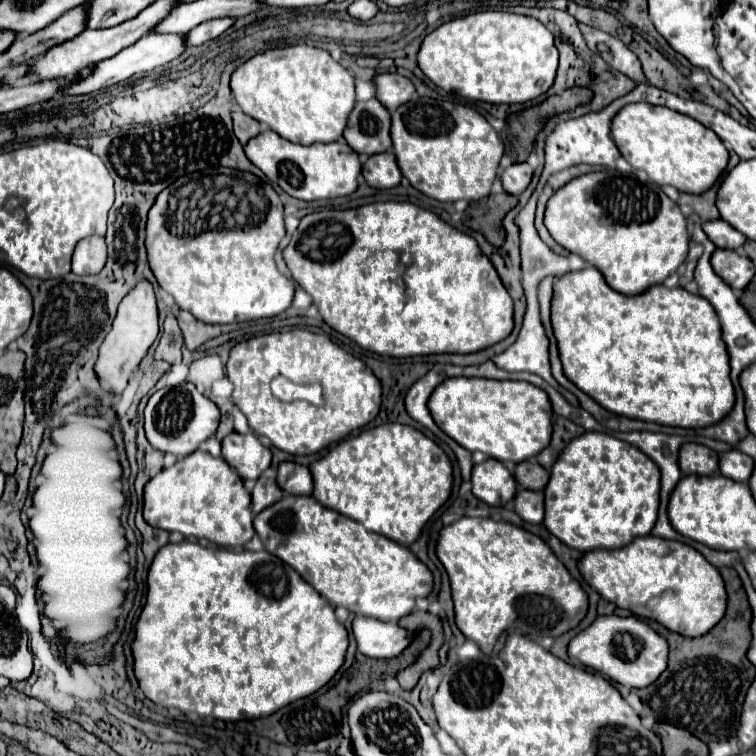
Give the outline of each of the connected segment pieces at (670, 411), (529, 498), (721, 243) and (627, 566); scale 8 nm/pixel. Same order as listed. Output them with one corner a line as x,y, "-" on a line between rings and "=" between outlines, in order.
587,266
585,270
563,274
553,284
551,324
565,376
613,414
665,426
705,428
721,420
735,404
719,318
705,298
685,288
657,284
637,296
625,296
609,288
597,268
=
521,488
513,498
513,506
525,522
539,524
543,520
543,492
=
707,220
703,222
703,232
709,236
709,240
717,246
717,248
731,248
737,250
739,246
745,244
745,236
735,230
733,226
729,226
725,220
=
643,536
625,548
597,548
585,552
577,564
583,580
617,608
663,624
667,630
695,638
713,628
727,606
727,592
719,572
695,548
657,536

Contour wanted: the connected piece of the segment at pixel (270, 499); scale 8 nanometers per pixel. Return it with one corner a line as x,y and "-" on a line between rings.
261,476
251,492
251,498
253,498
253,514
259,514
261,510
265,510
269,504
275,504
277,500
281,500
283,492
279,490
275,478
267,478
267,476

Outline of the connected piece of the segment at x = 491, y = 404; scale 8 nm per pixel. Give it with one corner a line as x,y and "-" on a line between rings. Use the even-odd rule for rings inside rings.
449,378
431,394
429,412
435,424
469,452
483,452
501,462
523,462
539,454
551,440
551,404
549,396
529,384
513,380
487,378

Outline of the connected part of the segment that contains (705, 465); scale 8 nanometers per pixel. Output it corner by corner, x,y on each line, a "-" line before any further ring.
683,444
679,452
679,468
683,474
709,476
717,470
717,452
701,444

